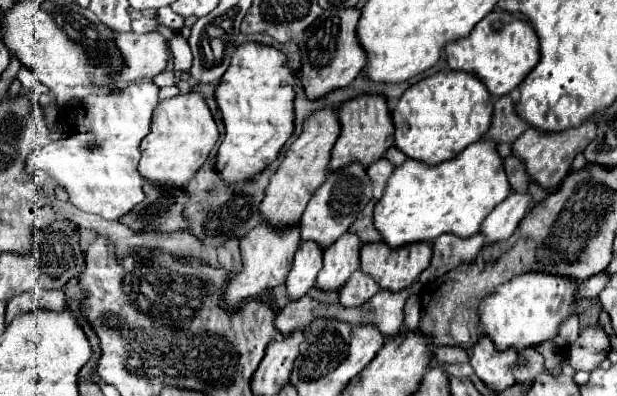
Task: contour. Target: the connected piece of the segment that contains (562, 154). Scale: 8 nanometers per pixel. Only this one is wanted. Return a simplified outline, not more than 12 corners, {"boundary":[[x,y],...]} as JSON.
{"boundary":[[594,119],[574,131],[526,129],[514,155],[554,189],[592,143]]}

